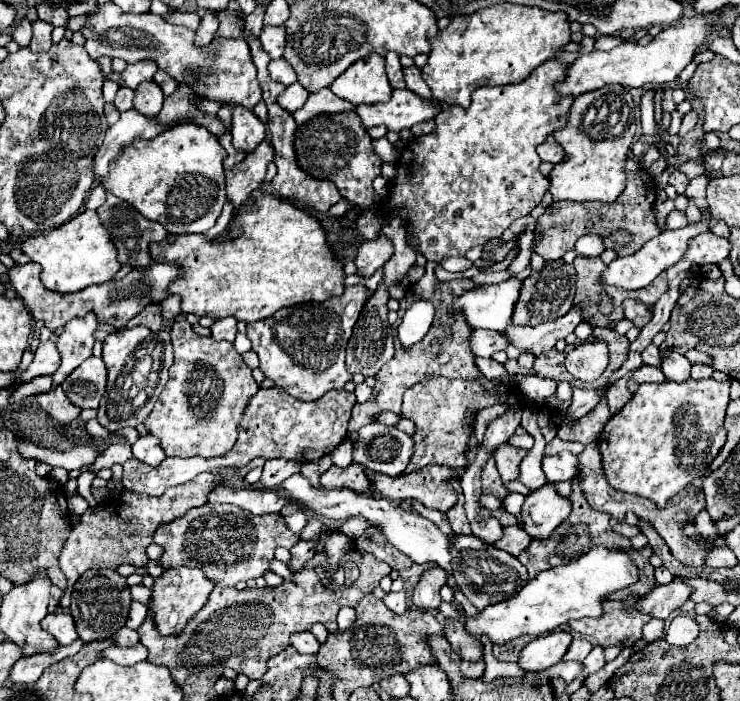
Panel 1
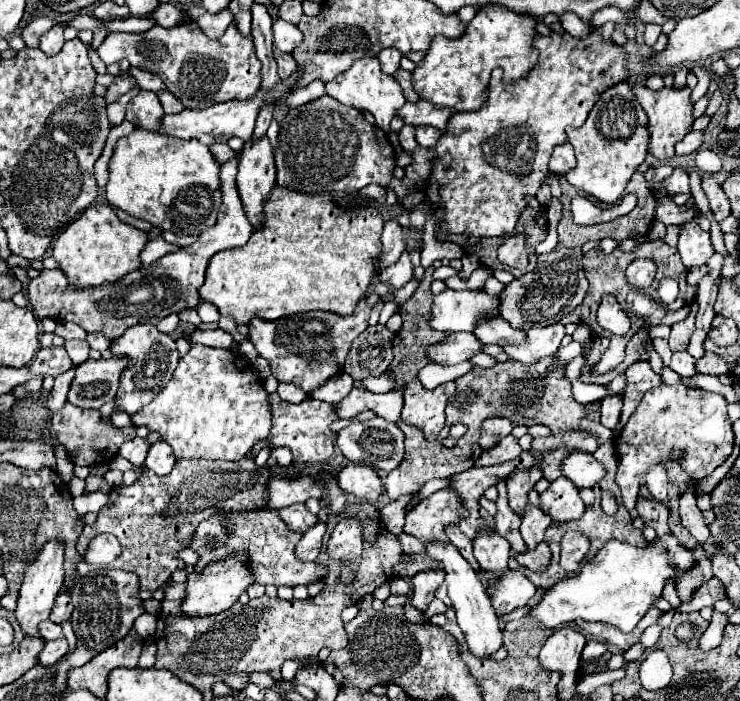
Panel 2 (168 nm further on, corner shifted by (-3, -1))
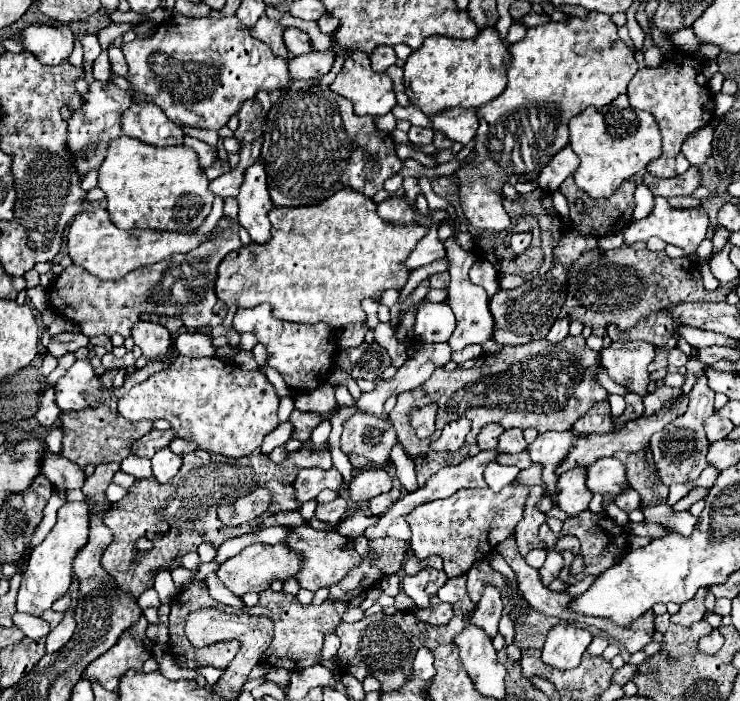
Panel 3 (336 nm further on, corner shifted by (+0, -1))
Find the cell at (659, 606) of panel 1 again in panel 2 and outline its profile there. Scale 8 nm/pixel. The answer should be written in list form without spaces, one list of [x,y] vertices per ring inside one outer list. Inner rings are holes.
[[[716,577],[702,583],[702,589],[694,589],[694,597],[690,601],[682,601],[678,607],[678,613],[692,613],[700,611],[706,605],[714,605],[718,599],[724,599],[724,585]]]

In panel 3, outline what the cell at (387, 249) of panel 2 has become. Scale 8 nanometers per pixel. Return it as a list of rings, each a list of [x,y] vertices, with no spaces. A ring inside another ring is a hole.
[[[395,195],[379,203],[377,211],[381,219],[387,219],[395,225],[411,225],[415,221],[415,209],[405,199],[399,199]]]

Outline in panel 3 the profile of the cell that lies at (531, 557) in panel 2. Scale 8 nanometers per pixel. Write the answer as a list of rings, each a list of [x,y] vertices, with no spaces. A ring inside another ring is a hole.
[[[547,551],[547,561],[539,569],[539,575],[543,579],[543,585],[549,585],[553,579],[557,579],[561,569],[563,569],[563,555],[557,553],[557,551]]]

